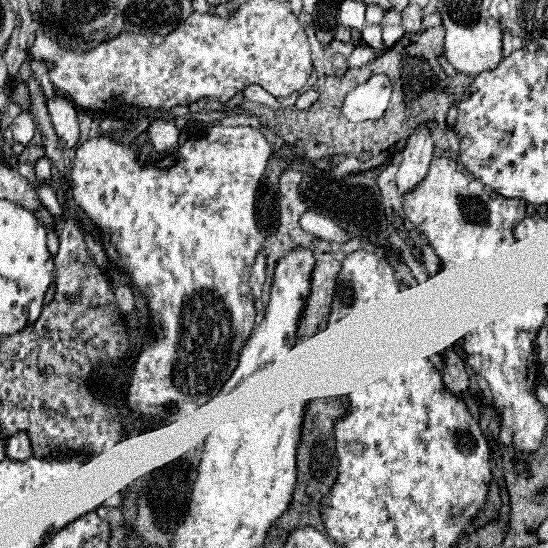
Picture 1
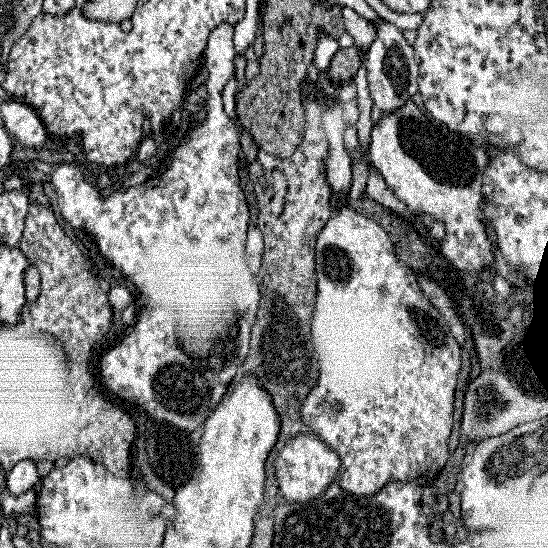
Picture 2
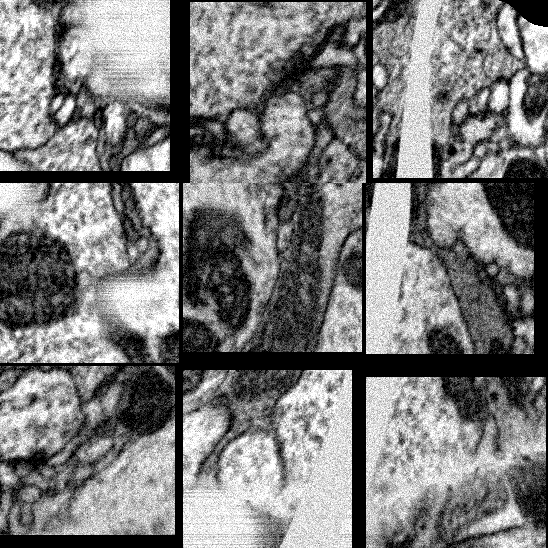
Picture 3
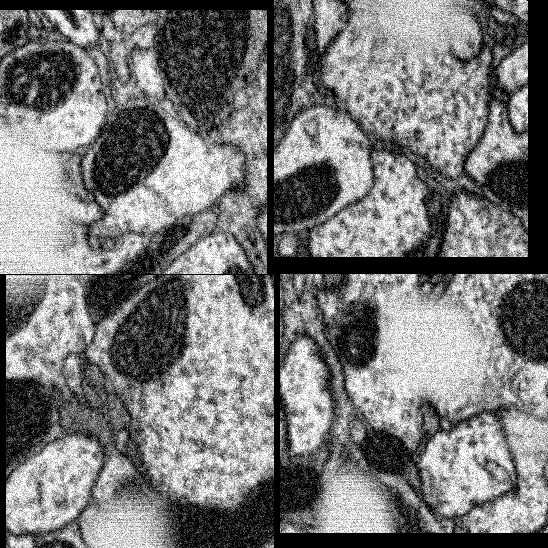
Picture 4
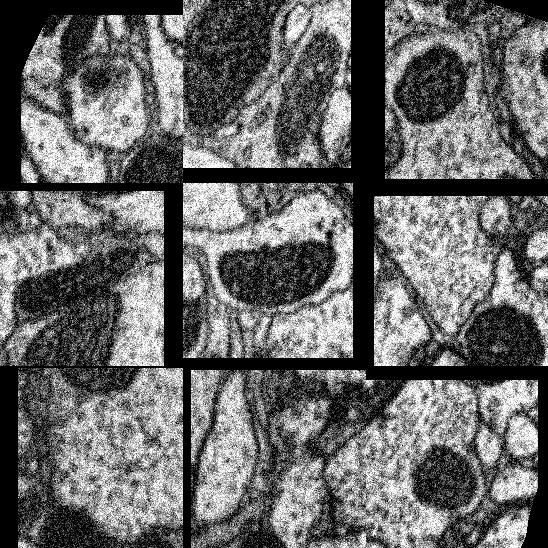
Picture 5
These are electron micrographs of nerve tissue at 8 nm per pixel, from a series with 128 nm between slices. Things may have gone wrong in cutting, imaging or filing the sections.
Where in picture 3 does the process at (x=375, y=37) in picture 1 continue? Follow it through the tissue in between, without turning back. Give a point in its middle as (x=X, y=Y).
(x=500, y=90)

